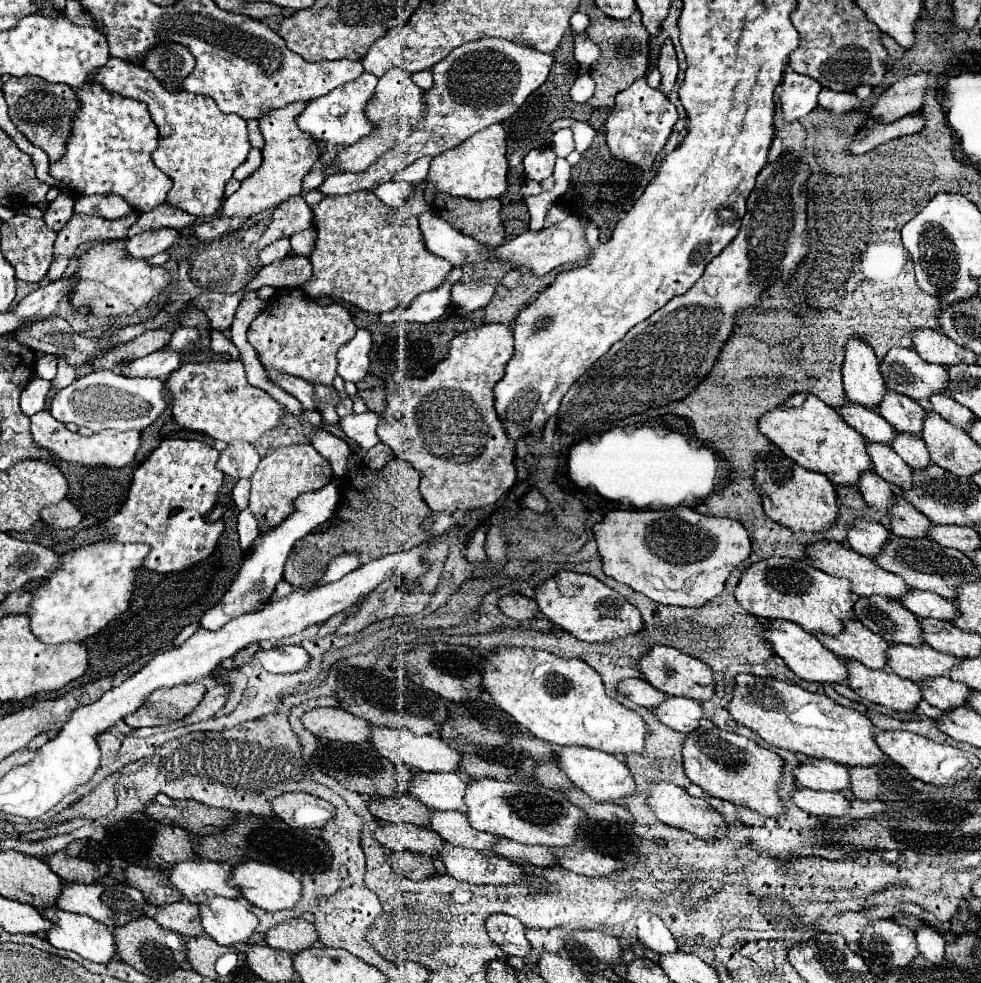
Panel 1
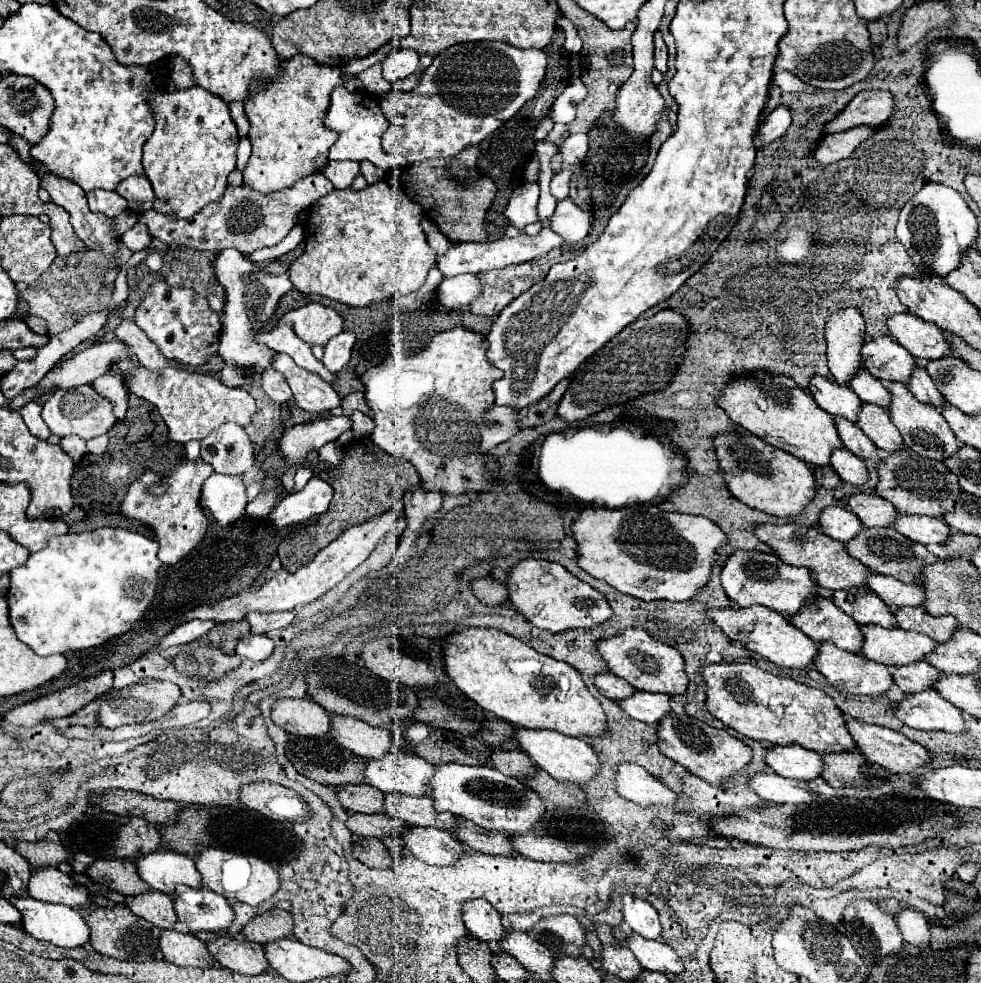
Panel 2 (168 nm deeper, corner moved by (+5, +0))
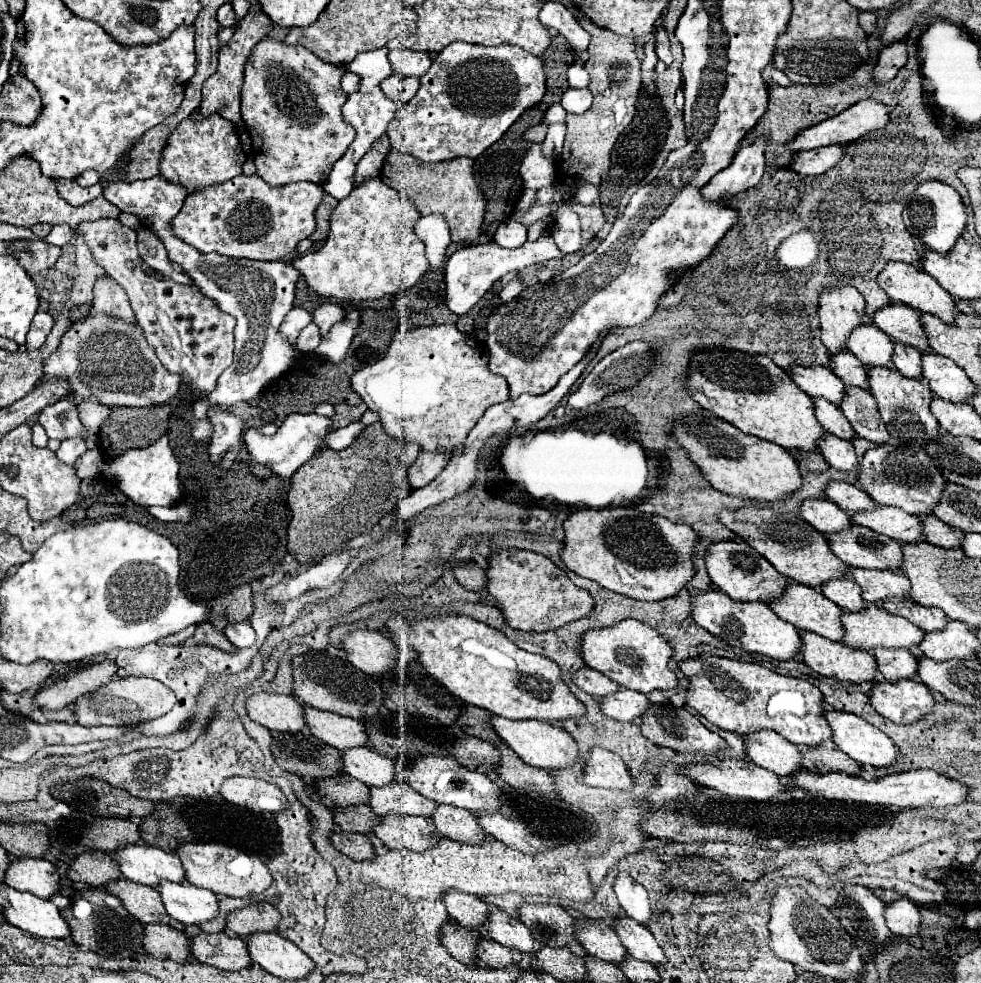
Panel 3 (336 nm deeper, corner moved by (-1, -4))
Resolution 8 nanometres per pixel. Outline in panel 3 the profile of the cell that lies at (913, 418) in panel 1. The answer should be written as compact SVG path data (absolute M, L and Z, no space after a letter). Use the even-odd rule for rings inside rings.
M842 351L838 355L832 355L832 371L846 383L860 389L870 389L870 379L866 375L866 367L850 353Z

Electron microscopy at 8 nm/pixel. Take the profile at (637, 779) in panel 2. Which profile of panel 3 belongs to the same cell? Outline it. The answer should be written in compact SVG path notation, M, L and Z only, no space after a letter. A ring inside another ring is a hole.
M592 749L590 763L584 769L584 783L614 791L632 791L636 787L626 763L606 749Z

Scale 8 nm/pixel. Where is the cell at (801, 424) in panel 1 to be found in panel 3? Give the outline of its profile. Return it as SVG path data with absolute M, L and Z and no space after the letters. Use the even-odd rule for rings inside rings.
M708 349L706 353L696 353L692 357L692 369L688 379L688 391L694 395L694 401L698 401L704 409L714 413L716 417L732 423L740 431L748 435L756 435L760 439L772 441L784 449L800 449L800 451L816 451L818 443L824 439L826 431L818 423L814 415L814 401L808 397L800 387L792 381L792 377L774 365L772 359L764 355L746 355L740 351L730 349Z

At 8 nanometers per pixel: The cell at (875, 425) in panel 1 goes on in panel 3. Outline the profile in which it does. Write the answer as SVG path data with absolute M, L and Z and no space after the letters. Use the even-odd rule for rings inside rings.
M794 365L792 379L810 397L822 397L834 405L840 405L846 397L846 387L844 387L842 379L838 379L828 367L820 367L820 365L798 367L798 365Z

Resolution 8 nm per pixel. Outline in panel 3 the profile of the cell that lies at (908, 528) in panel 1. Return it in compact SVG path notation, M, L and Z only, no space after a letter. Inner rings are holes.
M830 483L826 489L826 497L834 501L838 507L842 507L848 515L862 513L862 511L874 511L878 505L868 497L866 491L848 485L848 483Z

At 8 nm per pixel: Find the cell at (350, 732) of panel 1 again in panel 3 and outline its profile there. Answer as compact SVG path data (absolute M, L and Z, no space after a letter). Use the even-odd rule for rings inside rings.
M258 693L248 699L246 709L250 719L258 721L270 731L300 733L308 729L304 719L304 705L292 695Z

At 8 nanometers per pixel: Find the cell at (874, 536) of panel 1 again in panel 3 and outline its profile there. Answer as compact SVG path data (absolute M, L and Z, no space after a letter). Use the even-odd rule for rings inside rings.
M806 499L802 517L820 533L840 533L852 525L850 515L828 499Z

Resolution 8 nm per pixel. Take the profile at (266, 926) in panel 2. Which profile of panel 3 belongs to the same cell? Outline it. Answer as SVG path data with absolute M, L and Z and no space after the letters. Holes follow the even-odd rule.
M258 903L244 907L242 911L234 911L228 915L228 929L234 931L238 937L248 939L254 933L278 931L282 915L270 903Z

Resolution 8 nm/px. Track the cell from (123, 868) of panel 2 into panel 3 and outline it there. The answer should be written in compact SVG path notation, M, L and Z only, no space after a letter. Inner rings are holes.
M104 851L84 853L68 869L68 879L76 883L86 883L90 887L104 887L106 883L120 877L120 865L114 861L112 855Z

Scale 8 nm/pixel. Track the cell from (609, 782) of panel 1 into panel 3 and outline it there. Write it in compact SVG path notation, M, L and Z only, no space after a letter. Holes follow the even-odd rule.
M498 715L492 717L492 725L494 725L496 733L502 737L502 741L506 741L506 745L510 745L532 767L564 769L564 767L576 765L576 761L578 761L578 743L564 729L558 729L552 725L542 725L540 721L510 721L510 719L502 719Z

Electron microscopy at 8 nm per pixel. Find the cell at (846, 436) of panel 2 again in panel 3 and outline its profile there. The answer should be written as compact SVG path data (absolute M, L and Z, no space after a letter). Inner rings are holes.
M814 399L814 403L816 403L816 419L828 433L832 433L840 439L846 439L846 441L854 439L856 431L852 429L850 421L844 417L840 407L830 405L828 401L822 401L822 399Z

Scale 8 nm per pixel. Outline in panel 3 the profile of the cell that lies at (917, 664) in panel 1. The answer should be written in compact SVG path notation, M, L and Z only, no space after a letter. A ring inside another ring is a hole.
M868 605L868 609L864 609L862 613L848 613L846 611L842 615L842 623L846 627L844 643L848 647L864 649L864 651L872 651L872 649L878 649L878 647L884 647L884 649L912 649L912 647L918 647L922 643L922 637L924 637L922 629L918 629L916 625L906 621L904 617L890 615L888 611L880 609L878 605Z

